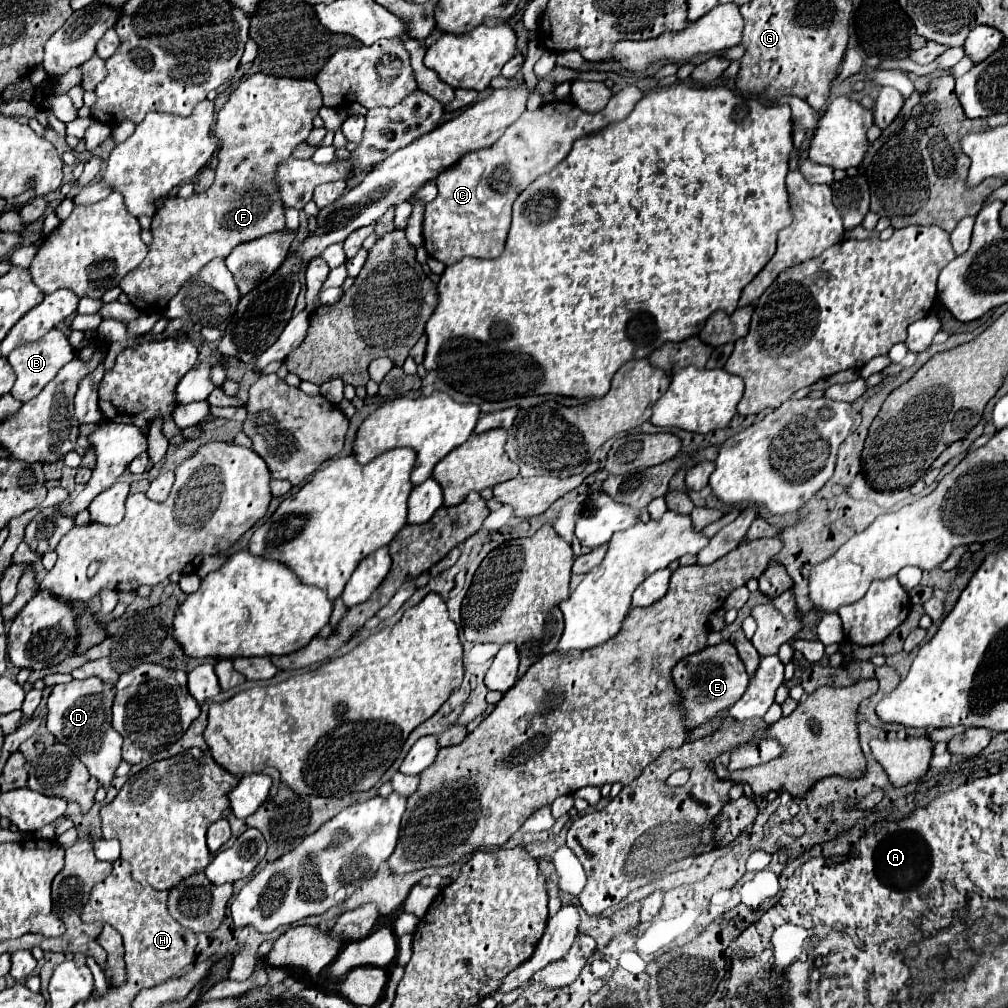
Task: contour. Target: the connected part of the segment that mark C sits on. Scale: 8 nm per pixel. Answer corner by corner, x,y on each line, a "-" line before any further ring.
625,87
615,93
607,107
599,113
585,113
571,101
545,103
539,109
525,111
489,149
467,153
437,177
439,195
425,207
423,243
429,257
453,265
471,255
479,259
495,259
503,253
511,223
511,205
519,193
531,185
539,175
549,173
559,161
567,157
573,141
601,131
609,123
625,119
643,91

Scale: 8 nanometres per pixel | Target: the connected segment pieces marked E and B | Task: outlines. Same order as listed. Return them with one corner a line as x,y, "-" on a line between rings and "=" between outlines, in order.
723,641
713,647
705,647
685,659
681,659
673,671
673,685
679,695
677,707
685,713
685,729
695,729
703,725
705,721
717,717
721,711
729,709
741,695
745,693
749,685
749,677
745,673
745,667
741,659
737,657
735,647
729,641
=
51,329
51,331
49,331
47,335
43,335
41,339
33,341
33,343
25,343
25,345
13,349
13,351
9,353
9,357
7,357
9,365
13,367
13,371
15,371
15,375
17,375
17,381
15,381
13,389
11,389
11,395
13,395
17,401
21,401
21,403
29,401
29,399
31,399
33,395
37,395
37,393
59,373
59,369
61,369
63,365
67,365
73,357
75,357
75,349
69,345
67,335
65,335
63,331
59,331
59,329

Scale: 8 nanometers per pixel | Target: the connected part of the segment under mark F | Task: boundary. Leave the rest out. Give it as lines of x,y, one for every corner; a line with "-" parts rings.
255,73
241,81
217,113
213,127
213,137
221,141
213,185
189,199
165,199
151,223
153,243
147,257
119,283
139,313
163,313
185,281
193,279
209,261
227,259
241,241
285,229
285,205
281,205
275,179
277,167
291,159
295,147
307,139
321,105
321,91
313,79

